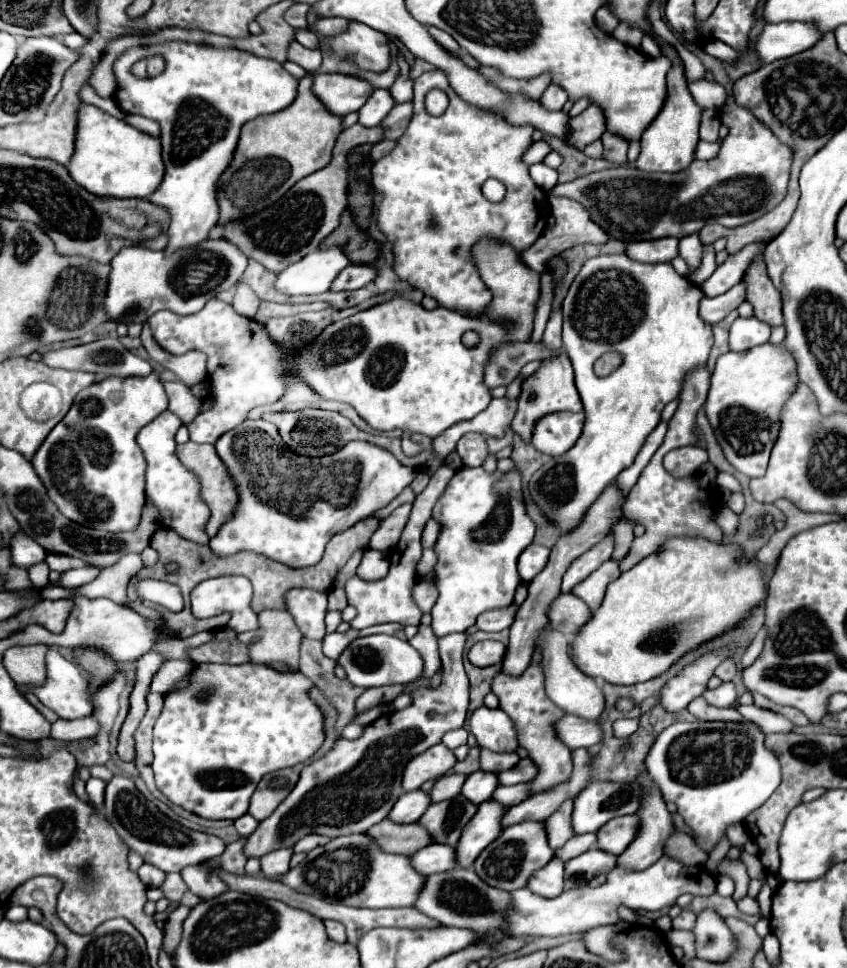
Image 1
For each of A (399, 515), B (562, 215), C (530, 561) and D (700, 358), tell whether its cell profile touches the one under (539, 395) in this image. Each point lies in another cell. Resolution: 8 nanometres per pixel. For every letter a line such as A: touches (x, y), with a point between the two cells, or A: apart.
A: apart
B: apart
C: apart
D: touches (574, 380)

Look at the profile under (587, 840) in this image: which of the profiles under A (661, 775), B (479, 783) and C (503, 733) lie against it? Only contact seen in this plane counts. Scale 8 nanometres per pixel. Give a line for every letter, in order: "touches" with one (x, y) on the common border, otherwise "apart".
A: apart
B: apart
C: apart

